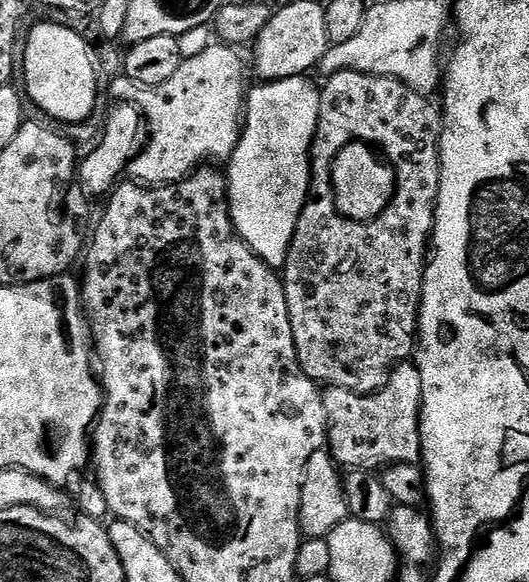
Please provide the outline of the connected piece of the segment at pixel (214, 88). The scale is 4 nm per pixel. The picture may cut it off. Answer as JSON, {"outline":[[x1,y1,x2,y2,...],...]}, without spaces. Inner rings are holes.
{"outline":[[216,44,190,57,188,54,167,83,138,86,124,75,114,79,113,93,117,99,136,105,149,123,149,141,129,163,127,177,130,182,146,187,174,185,206,163,228,162,235,151,241,138,247,96,245,65,234,46]]}

